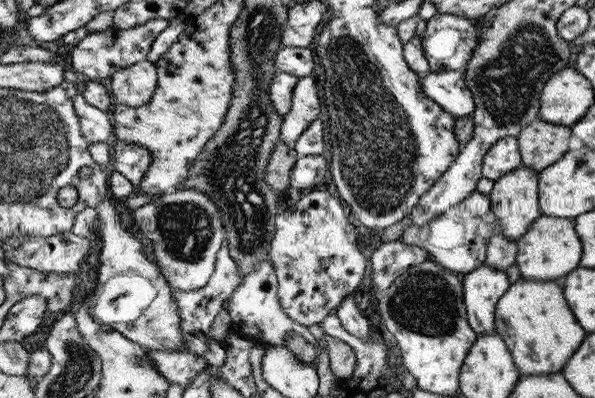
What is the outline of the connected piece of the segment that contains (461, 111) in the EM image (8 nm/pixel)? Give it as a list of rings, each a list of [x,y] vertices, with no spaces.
[[[464,69],[430,72],[421,79],[421,86],[429,99],[435,100],[455,118],[471,116],[475,109],[472,93],[464,78]]]

